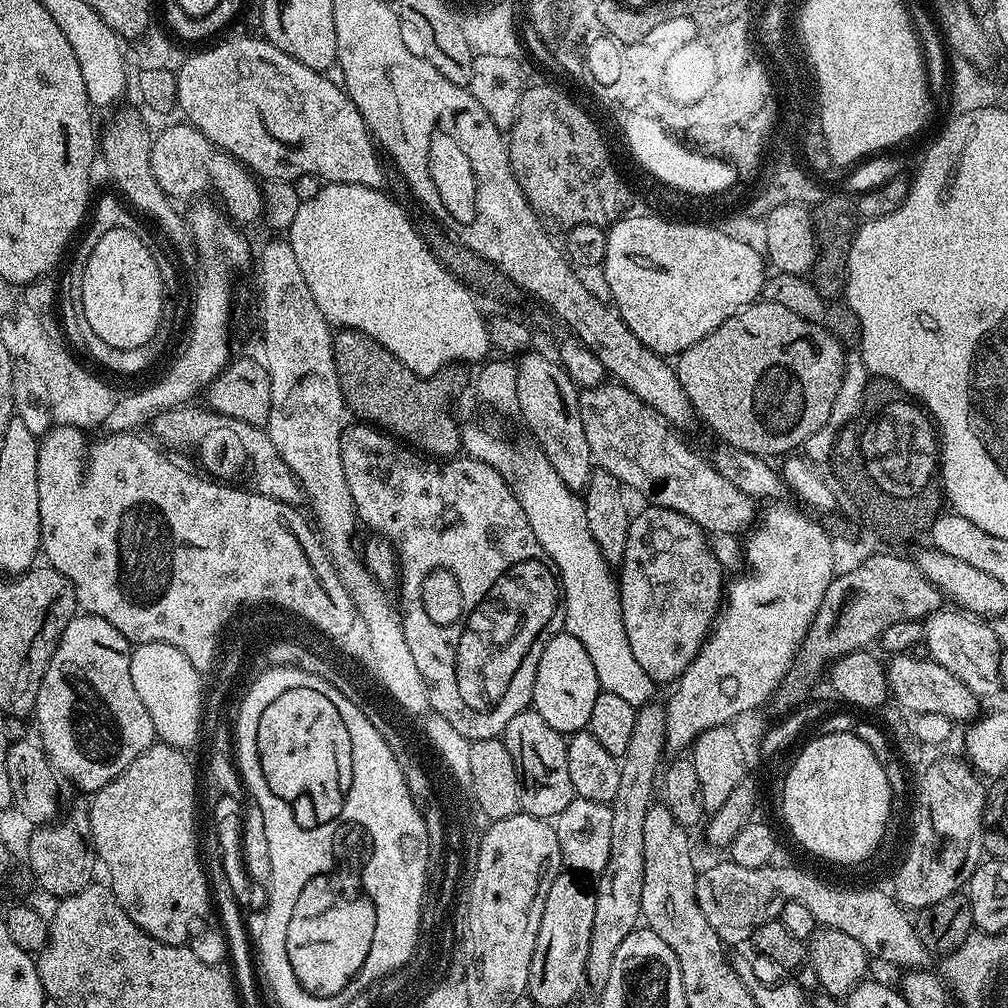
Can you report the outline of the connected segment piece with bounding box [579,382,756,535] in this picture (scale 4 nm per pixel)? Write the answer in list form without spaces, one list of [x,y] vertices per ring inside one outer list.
[[[615,382],[585,388],[579,393],[579,414],[595,465],[638,492],[649,505],[681,513],[708,534],[737,535],[755,521],[755,501],[718,474],[632,391]]]

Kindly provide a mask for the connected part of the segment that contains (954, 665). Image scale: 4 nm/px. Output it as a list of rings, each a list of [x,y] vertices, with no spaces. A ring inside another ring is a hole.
[[[941,610],[933,612],[931,616],[923,621],[924,640],[929,646],[928,655],[937,664],[944,668],[951,668],[953,674],[959,678],[969,688],[979,689],[979,684],[983,682],[983,672],[990,678],[996,676],[996,661],[1000,658],[1002,641],[992,633],[991,623],[985,622],[981,617],[965,614],[960,610],[947,612]],[[984,659],[988,665],[983,668],[976,664],[976,660]]]

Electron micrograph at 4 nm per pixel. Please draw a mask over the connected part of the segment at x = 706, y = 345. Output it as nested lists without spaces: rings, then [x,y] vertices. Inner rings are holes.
[[[760,298],[726,318],[726,322],[706,334],[706,338],[679,353],[674,367],[692,409],[701,421],[704,419],[705,426],[717,436],[717,441],[755,456],[773,458],[779,452],[795,453],[810,434],[826,426],[830,406],[834,406],[838,386],[844,377],[846,352],[840,349],[839,343],[841,341],[824,324],[798,318],[798,314],[786,310],[786,306]]]

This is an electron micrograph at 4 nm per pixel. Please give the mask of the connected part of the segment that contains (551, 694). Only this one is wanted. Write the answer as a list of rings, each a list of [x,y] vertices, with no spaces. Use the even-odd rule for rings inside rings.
[[[561,630],[546,642],[534,674],[531,707],[546,718],[549,726],[562,734],[585,731],[590,710],[594,710],[594,698],[598,698],[601,690],[598,674],[594,674],[594,662],[590,662],[590,654],[586,654],[586,646],[582,646],[578,638]]]

